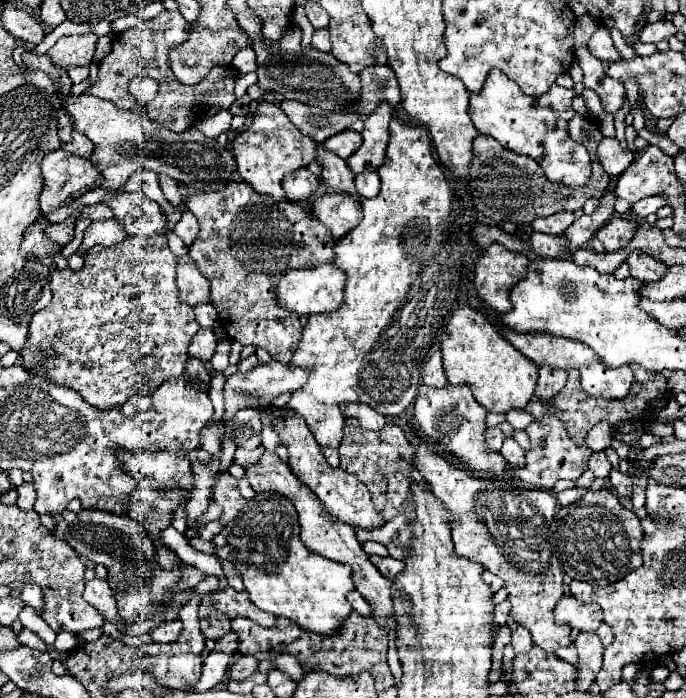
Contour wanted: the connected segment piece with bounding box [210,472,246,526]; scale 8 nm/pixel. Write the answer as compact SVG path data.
M230 472L216 474L216 484L212 486L212 494L210 494L210 504L216 504L222 508L222 516L220 516L222 526L234 520L236 514L246 504L244 496L238 490L238 480L230 476Z

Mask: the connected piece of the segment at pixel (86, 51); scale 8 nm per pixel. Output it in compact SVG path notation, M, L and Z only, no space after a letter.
M84 34L84 36L62 36L58 42L46 52L46 56L52 58L52 62L64 70L70 66L84 66L92 60L94 48L96 48L96 34Z

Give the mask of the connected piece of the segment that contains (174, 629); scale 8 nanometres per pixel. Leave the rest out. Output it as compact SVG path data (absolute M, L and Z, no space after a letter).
M174 620L174 622L166 622L166 624L150 630L148 634L152 636L154 642L174 642L180 632L182 632L182 622Z

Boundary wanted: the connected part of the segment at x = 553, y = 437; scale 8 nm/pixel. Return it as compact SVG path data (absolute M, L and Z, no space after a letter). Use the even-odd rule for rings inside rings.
M558 418L534 420L526 428L526 434L530 436L530 442L532 442L532 448L526 452L526 464L512 468L512 474L522 482L532 484L534 488L540 488L540 490L550 490L558 480L576 480L586 470L586 462L592 450L588 446L576 444L566 434L566 426L562 426Z

